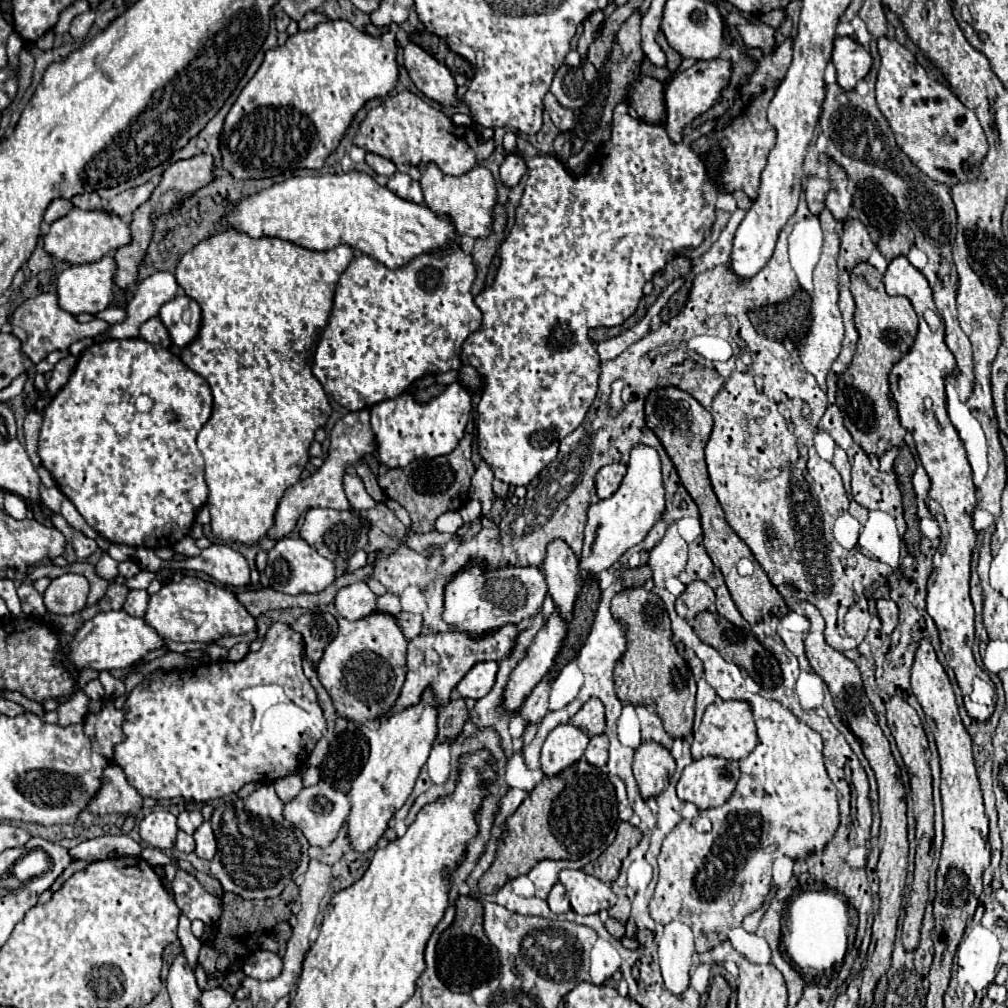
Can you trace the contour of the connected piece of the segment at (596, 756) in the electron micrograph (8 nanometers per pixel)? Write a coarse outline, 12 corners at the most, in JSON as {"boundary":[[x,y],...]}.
{"boundary":[[595,735],[585,749],[591,765],[607,763],[609,739]]}

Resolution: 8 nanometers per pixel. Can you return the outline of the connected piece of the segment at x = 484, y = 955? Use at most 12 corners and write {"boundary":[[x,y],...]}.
{"boundary":[[457,899],[437,945],[439,979],[471,993],[499,973],[483,905]]}

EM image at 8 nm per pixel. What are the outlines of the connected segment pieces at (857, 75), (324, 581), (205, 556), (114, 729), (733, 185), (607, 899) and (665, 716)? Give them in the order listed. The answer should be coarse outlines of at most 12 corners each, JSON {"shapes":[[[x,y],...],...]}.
{"shapes":[[[835,37],[831,61],[837,83],[851,91],[869,73],[869,51]],[[283,537],[265,575],[275,591],[321,593],[333,561],[301,537]],[[213,543],[185,561],[227,587],[249,585],[247,559]],[[105,701],[101,713],[85,719],[93,749],[113,759],[113,745],[125,739],[125,711]],[[755,97],[723,131],[699,137],[695,153],[721,145],[723,189],[757,197],[775,131]],[[581,869],[559,881],[579,915],[599,913],[617,901],[609,885]],[[613,597],[627,637],[619,701],[651,707],[687,737],[695,679],[671,641],[661,597]]]}

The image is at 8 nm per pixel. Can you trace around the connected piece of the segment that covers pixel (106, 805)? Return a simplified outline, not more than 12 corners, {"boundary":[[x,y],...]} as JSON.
{"boundary":[[111,763],[91,813],[137,813],[141,795]]}

